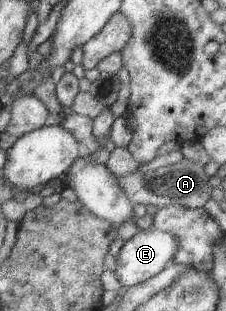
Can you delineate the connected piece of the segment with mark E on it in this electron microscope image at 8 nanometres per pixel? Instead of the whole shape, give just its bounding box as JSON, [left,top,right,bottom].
[113,230,177,290]

